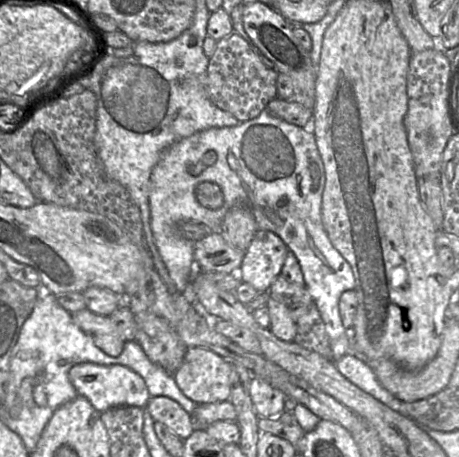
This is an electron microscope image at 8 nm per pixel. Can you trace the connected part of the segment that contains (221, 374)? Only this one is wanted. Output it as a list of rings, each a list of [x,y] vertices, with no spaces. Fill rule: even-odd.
[[[189,347],[173,377],[183,394],[197,404],[230,399],[231,362],[207,348]]]

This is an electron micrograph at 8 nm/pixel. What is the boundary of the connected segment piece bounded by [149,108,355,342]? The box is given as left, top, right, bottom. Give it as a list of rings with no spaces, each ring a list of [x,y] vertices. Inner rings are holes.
[[[265,108],[256,118],[239,123],[234,127],[210,128],[183,138],[169,146],[154,167],[150,177],[150,227],[156,249],[171,278],[170,292],[173,295],[184,292],[196,271],[194,261],[195,242],[174,234],[175,226],[184,221],[205,224],[211,232],[221,234],[221,226],[226,213],[236,205],[247,205],[252,211],[257,228],[276,234],[296,257],[305,282],[325,324],[330,340],[342,335],[350,338],[350,330],[345,329],[339,312],[339,299],[343,292],[355,289],[355,277],[350,264],[331,243],[322,224],[322,195],[325,187],[325,170],[316,145],[315,136],[309,128],[302,128],[271,115]],[[208,151],[216,153],[216,161],[198,176],[188,173],[187,167],[201,160]],[[202,182],[218,185],[223,193],[223,205],[217,210],[204,208],[195,196],[195,189]]]

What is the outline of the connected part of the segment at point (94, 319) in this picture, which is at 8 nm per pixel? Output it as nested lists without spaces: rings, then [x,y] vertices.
[[[86,308],[72,313],[72,318],[104,353],[112,357],[117,357],[122,353],[125,341],[109,316],[95,314]]]

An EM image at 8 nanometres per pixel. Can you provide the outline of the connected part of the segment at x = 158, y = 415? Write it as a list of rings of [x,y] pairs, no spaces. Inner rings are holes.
[[[166,396],[151,397],[145,408],[155,421],[165,424],[182,440],[196,427],[191,415],[178,402]]]

